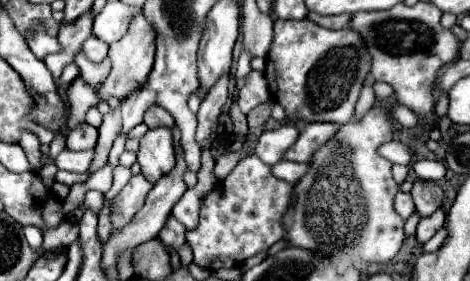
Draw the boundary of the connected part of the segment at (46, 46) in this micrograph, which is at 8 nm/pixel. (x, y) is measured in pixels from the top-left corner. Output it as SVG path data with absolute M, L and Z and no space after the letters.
M35 24L35 36L29 38L27 44L29 44L31 52L33 52L39 60L43 60L43 58L49 56L49 54L59 52L59 42L57 42L57 38L47 36L47 34L43 32L43 26L41 26L41 24Z

